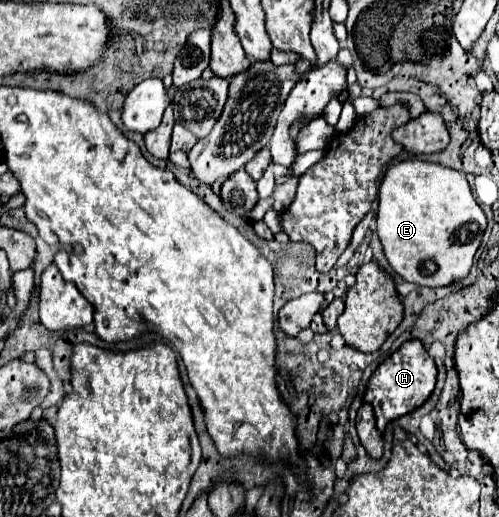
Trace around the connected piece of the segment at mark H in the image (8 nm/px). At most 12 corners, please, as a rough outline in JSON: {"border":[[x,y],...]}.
{"border":[[418,338],[374,370],[364,400],[378,430],[422,406],[436,364]]}

